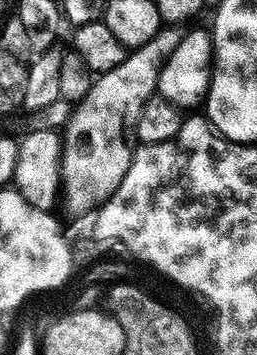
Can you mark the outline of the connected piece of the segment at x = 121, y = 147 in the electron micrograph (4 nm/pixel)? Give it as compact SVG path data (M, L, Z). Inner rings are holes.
M163 24L161 31L148 39L148 43L129 50L120 67L112 67L112 71L93 78L86 96L64 126L64 165L67 170L70 168L72 176L98 181L98 189L103 195L114 193L116 187L120 187L120 179L124 179L134 154L130 145L131 129L137 126L144 103L155 96L158 72L164 67L168 55L180 47L180 39L184 39L186 32L185 24Z

